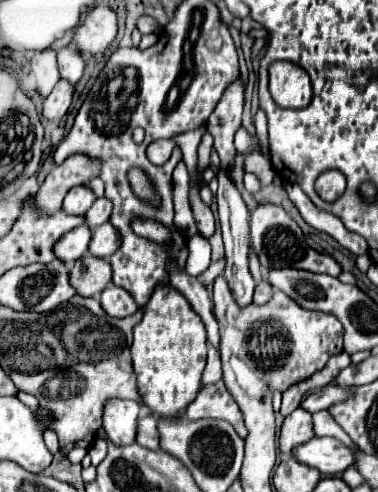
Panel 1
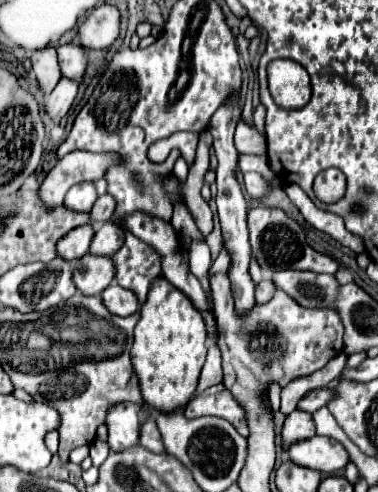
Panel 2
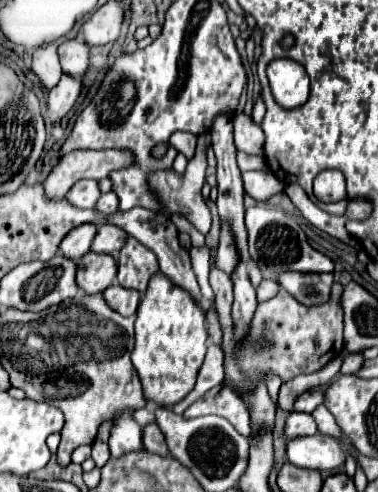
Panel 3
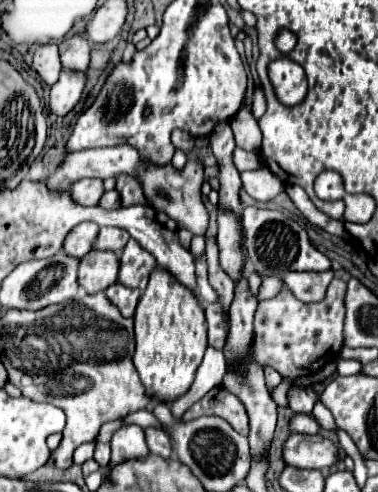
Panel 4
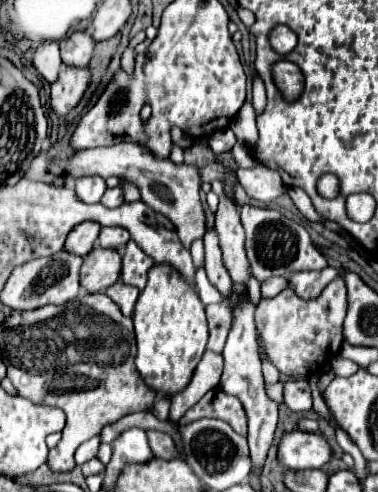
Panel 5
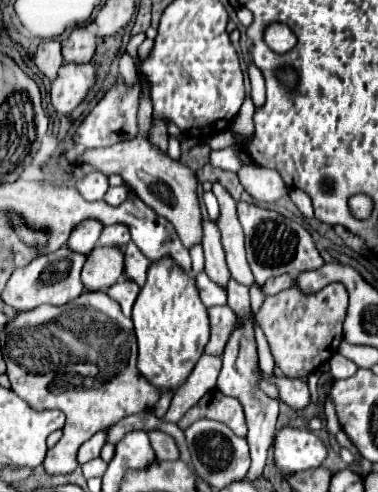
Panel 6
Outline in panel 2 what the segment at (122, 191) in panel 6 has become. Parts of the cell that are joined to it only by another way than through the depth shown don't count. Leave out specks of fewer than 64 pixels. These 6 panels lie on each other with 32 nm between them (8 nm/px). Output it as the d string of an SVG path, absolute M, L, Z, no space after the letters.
M110 194L100 196L100 198L96 200L94 208L92 208L92 214L96 216L96 222L94 222L94 224L102 224L102 222L110 220L110 216L112 216L114 210L116 210L114 204L116 204L116 202L114 202L114 196L110 196Z

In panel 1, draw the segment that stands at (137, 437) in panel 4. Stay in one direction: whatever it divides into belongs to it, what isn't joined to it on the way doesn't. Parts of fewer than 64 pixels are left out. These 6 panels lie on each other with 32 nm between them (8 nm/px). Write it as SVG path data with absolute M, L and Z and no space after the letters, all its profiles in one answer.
M112 400L104 408L104 430L112 444L130 446L136 442L140 404L134 400Z

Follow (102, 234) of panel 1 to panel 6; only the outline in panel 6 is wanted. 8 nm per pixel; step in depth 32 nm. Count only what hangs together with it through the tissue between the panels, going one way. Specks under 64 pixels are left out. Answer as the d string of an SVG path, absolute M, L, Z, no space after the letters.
M126 224L104 226L98 242L100 242L100 246L120 246L120 248L124 248L124 244L130 242L130 228Z

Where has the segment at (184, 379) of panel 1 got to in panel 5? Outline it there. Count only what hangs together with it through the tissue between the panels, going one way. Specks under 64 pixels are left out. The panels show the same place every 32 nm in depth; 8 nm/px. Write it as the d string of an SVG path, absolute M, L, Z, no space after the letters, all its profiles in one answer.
M154 264L148 272L148 284L134 306L134 330L138 342L136 368L144 382L162 394L176 394L188 382L200 362L208 342L206 310L196 288L186 282L170 264Z

